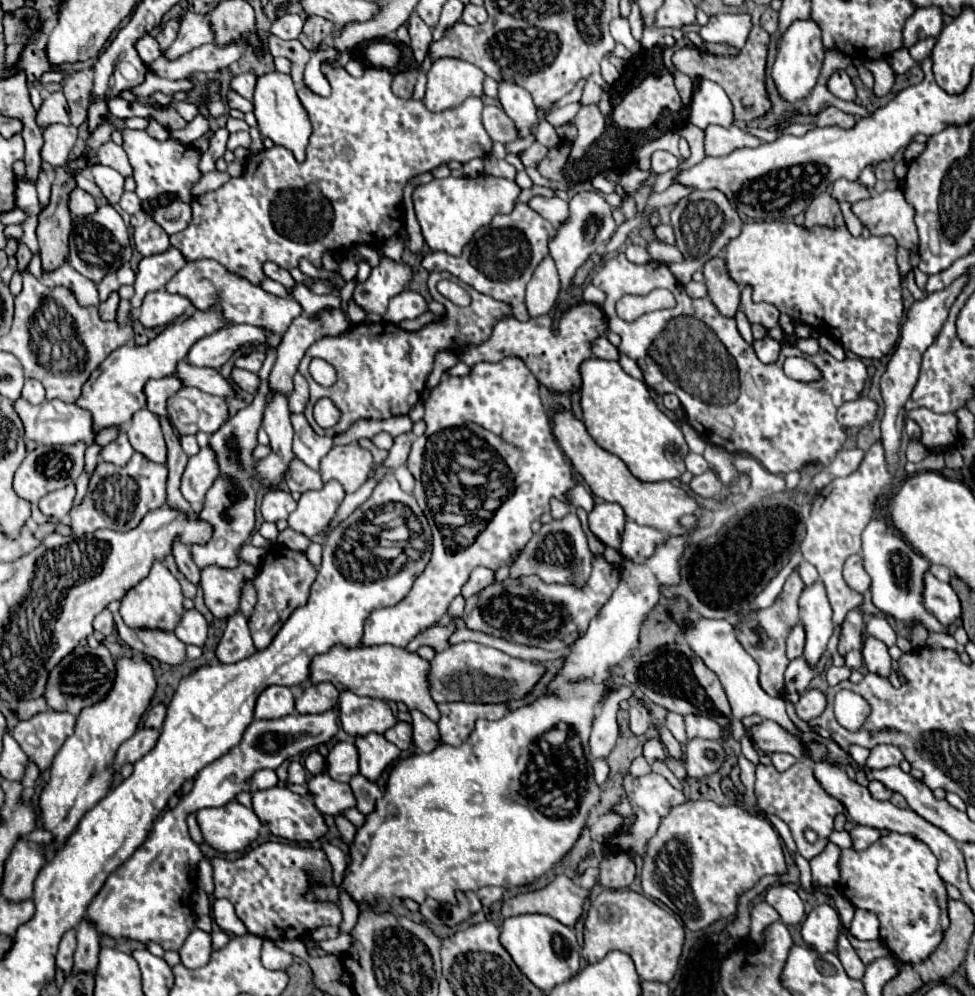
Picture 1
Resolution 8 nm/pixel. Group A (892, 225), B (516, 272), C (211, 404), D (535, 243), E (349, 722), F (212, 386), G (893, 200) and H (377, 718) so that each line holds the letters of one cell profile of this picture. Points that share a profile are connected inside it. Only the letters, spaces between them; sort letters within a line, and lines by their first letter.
A G
B D
C
E H
F

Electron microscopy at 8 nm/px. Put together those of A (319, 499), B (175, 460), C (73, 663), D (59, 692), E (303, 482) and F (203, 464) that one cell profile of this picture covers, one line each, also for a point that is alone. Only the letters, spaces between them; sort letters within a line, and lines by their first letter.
A
B
C D
E
F

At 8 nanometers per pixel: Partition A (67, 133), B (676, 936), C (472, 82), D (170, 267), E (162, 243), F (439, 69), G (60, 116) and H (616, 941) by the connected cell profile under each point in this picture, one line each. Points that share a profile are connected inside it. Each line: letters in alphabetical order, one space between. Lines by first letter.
A
B H
C F
D
E
G

